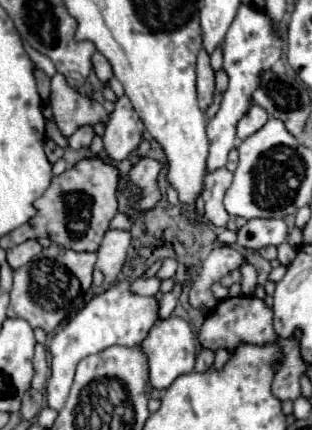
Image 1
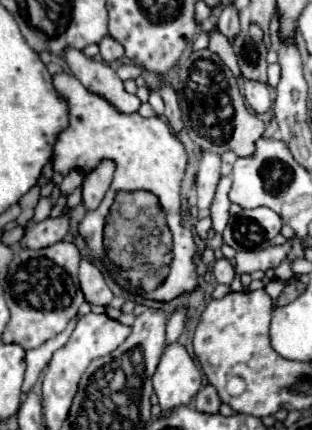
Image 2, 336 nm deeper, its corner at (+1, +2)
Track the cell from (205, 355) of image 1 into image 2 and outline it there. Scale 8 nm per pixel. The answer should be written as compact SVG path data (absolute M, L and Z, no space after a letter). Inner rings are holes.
M206 384L198 390L196 398L194 398L194 408L200 410L200 412L210 412L210 414L216 414L218 412L218 406L220 406L220 398L218 398L218 392L212 384Z

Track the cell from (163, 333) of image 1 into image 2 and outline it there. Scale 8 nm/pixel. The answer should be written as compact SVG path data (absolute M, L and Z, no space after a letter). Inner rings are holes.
M180 342L166 346L152 376L154 392L164 412L180 404L190 404L202 386L200 370Z

